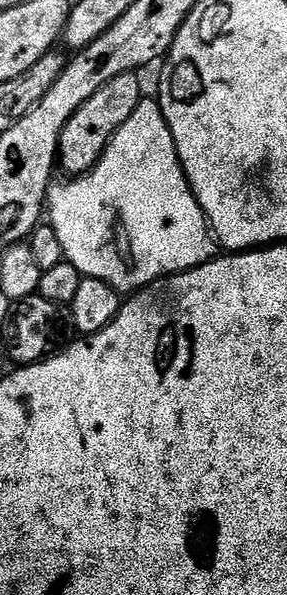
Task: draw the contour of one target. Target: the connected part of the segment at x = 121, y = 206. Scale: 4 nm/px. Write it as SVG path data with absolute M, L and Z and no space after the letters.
M143 98L139 106L135 106L135 114L119 126L92 172L64 182L66 184L54 183L49 189L47 223L55 230L59 246L63 246L65 260L75 266L82 277L107 282L118 294L132 294L176 272L189 272L203 266L218 255L219 245L205 212L189 188L171 130L156 99Z

